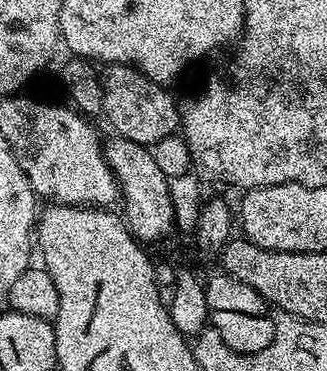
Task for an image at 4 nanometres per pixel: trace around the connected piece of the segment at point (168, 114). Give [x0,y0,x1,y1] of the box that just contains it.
[102,64,182,146]

